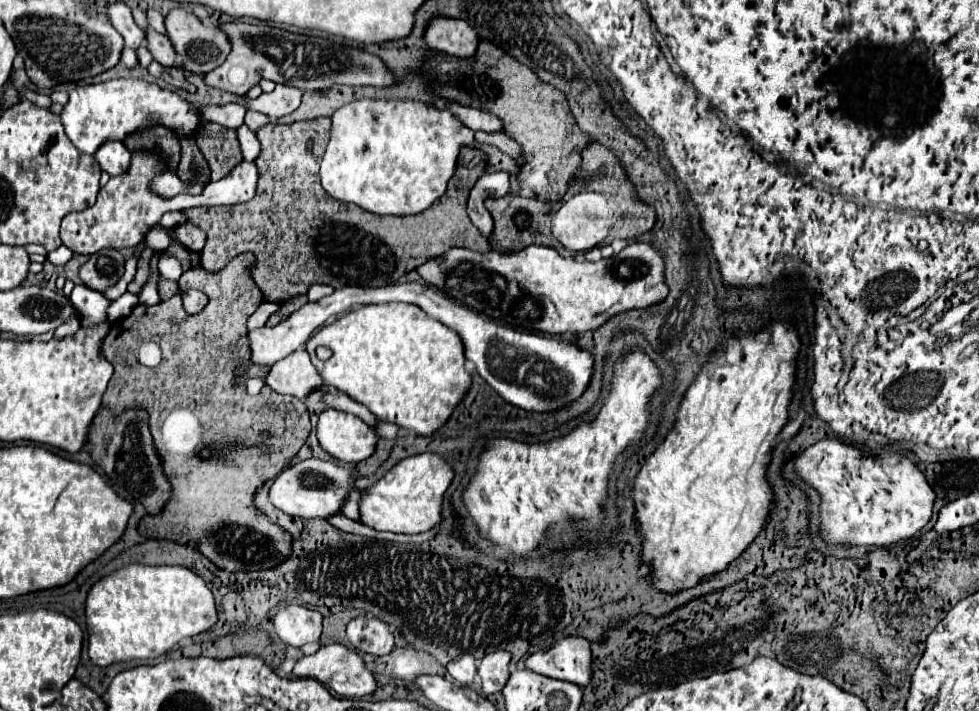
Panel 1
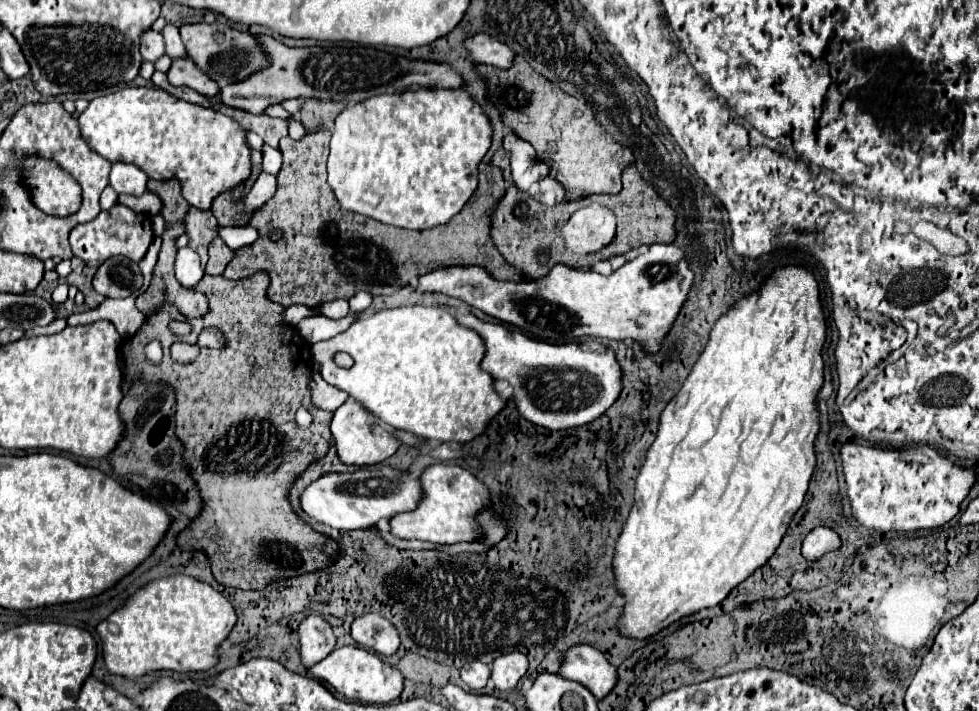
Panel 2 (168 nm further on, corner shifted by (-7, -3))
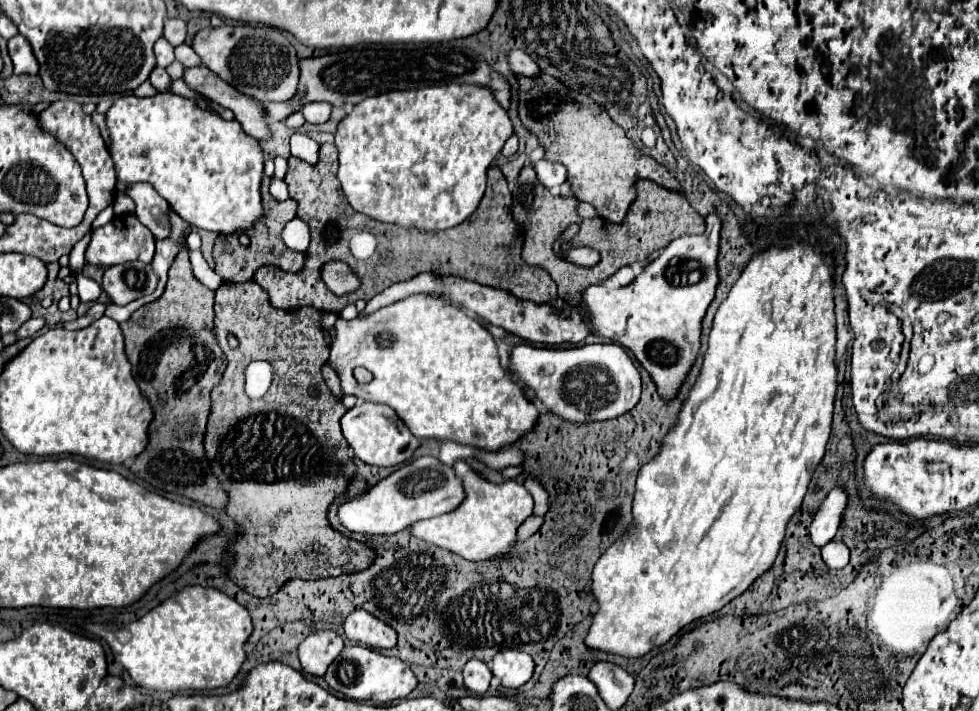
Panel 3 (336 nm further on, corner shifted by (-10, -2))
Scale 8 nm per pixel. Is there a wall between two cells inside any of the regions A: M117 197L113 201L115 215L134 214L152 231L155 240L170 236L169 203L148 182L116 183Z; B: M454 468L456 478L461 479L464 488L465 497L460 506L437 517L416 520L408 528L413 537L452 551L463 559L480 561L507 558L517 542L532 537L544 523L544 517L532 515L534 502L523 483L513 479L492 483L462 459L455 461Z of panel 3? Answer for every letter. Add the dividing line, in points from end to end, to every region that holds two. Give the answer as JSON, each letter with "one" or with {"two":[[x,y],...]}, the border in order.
{"A":{"two":[[117,194],[125,194],[131,200],[134,204],[133,213]]},"B":{"two":[[531,515],[515,530],[517,541]]}}

